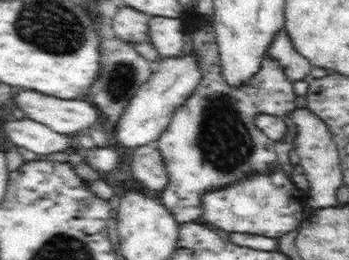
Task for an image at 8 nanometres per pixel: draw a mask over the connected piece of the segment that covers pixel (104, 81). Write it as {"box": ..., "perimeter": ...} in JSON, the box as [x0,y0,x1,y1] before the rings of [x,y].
{"box":[89,36,154,123],"perimeter":[[[100,36],[101,72],[89,92],[92,102],[110,123],[117,123],[122,109],[136,90],[151,78],[154,70],[151,62],[141,56],[131,45],[118,37],[107,39]]]}

